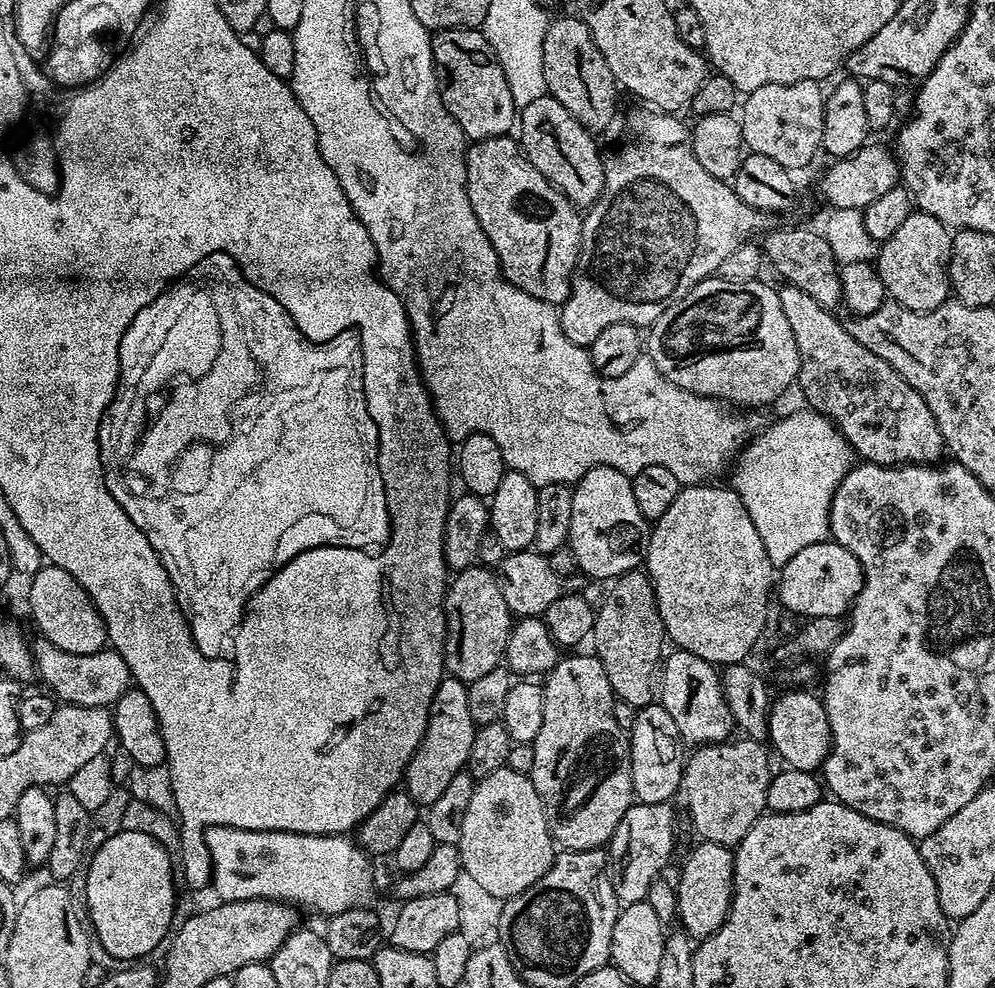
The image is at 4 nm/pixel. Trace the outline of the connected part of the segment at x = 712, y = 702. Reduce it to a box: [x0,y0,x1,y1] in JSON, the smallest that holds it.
[658,650,734,745]

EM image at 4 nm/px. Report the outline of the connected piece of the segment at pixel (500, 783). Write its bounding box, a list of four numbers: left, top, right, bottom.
[458,766,558,902]

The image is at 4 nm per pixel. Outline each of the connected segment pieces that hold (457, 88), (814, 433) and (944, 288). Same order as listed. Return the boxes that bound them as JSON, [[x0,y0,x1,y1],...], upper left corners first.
[[432,28,518,141],[730,411,854,566],[876,210,953,312]]

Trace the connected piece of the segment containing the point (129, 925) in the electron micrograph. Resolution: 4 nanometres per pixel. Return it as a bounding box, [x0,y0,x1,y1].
[84,830,178,962]

